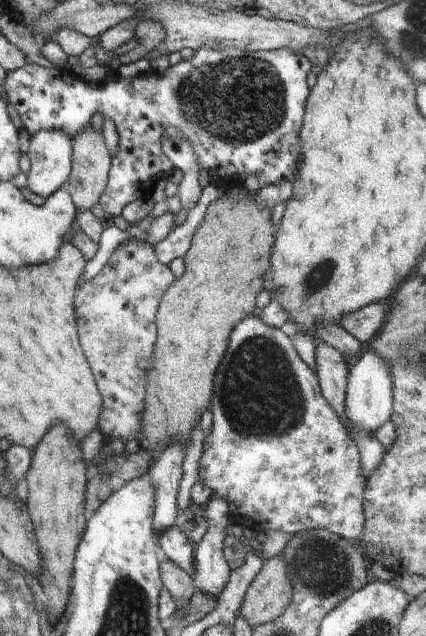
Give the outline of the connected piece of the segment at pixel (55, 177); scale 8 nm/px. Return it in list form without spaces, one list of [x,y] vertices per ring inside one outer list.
[[[42,130],[31,136],[27,187],[44,198],[64,186],[72,170],[72,136],[62,130]]]

